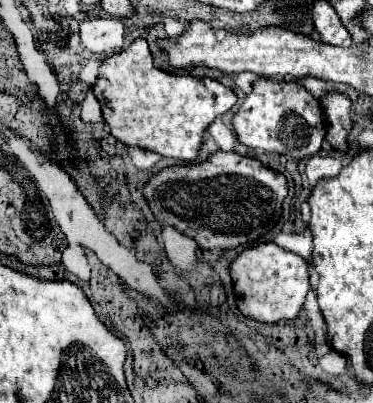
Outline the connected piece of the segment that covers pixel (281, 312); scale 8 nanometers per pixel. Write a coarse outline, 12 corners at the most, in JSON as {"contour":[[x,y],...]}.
{"contour":[[275,243],[245,249],[231,277],[239,311],[295,319],[311,289],[307,261]]}

